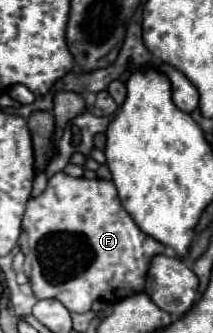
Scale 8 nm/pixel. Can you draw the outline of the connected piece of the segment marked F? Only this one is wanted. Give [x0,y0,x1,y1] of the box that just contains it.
[20,171,164,313]

